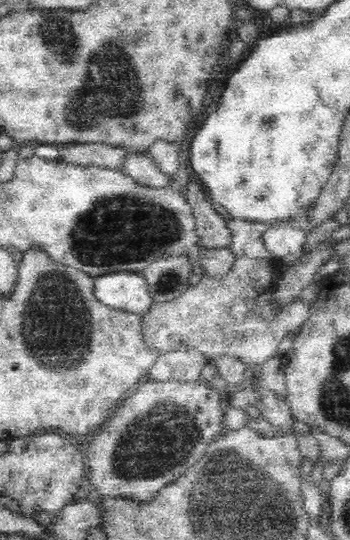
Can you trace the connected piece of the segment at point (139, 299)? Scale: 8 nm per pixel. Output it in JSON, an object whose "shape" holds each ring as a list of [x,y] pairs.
{"shape":[[[119,271],[96,277],[95,295],[114,310],[146,316],[155,305],[143,272]]]}

